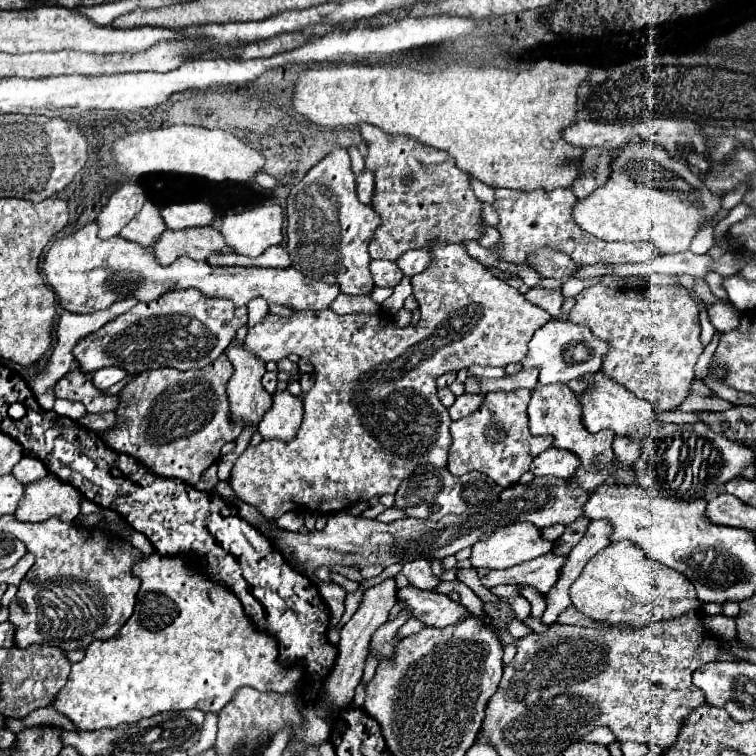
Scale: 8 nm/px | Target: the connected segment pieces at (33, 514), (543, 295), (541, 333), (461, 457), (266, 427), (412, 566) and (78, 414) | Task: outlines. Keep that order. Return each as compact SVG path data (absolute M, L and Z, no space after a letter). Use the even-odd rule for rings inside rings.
M48 474L46 478L28 484L24 498L16 510L16 520L44 522L50 516L58 516L62 522L74 522L80 514L80 492Z
M530 288L526 292L526 300L530 300L532 304L540 306L542 310L546 310L550 316L558 316L560 314L560 306L562 306L562 294L560 290L548 290L548 288Z
M550 320L538 332L534 332L532 340L528 342L528 354L522 360L524 368L540 368L540 382L542 384L556 384L556 382L568 382L572 378L580 378L584 374L594 374L602 366L602 356L606 354L608 344L598 340L590 328L578 326L572 322L558 322Z
M512 390L512 392L492 392L486 394L484 404L470 416L460 418L450 424L452 446L448 470L454 476L462 476L470 470L480 470L488 474L496 484L508 488L518 482L518 478L528 472L530 462L546 448L552 446L550 436L532 436L528 430L526 404L530 402L532 390Z
M276 392L272 408L264 414L262 422L258 424L258 432L264 440L290 442L294 440L302 424L302 414L302 402L296 396L288 392Z
M420 558L420 560L414 560L414 562L408 562L404 568L402 568L402 574L408 578L408 582L416 588L422 588L422 590L432 590L440 580L432 574L430 570L430 562Z
M56 398L56 404L54 404L54 412L58 416L64 416L64 418L70 418L70 420L78 420L86 414L86 408L82 406L82 402L72 402L72 400L62 400L62 398Z

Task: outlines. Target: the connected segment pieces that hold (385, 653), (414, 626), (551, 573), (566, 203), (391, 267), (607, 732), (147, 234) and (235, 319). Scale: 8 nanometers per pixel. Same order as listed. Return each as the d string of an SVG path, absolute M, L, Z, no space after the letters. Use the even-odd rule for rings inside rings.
M400 612L394 620L390 622L384 622L372 636L372 642L370 642L370 648L378 652L378 658L384 660L384 658L390 658L394 654L394 646L396 646L396 640L394 640L394 634L396 630L408 620L408 612Z
M410 618L398 631L398 637L404 638L412 634L418 633L424 624L416 618Z
M552 552L538 556L526 564L514 566L510 570L486 570L478 568L478 578L482 586L492 588L496 584L528 584L538 592L546 594L558 582L562 566L566 564L568 556L556 556Z
M494 188L494 210L500 218L496 230L500 232L500 242L490 248L490 252L510 264L528 264L528 256L540 248L554 248L566 252L578 266L586 264L620 264L620 262L648 262L658 256L658 248L650 242L606 242L590 236L572 220L572 204L576 196L570 188L556 188L546 192L544 188L534 192L518 192L512 188Z
M372 260L370 272L374 278L374 286L380 286L380 288L396 288L404 276L400 268L390 260Z
M598 726L594 732L590 732L590 734L586 734L584 736L584 740L588 740L588 742L596 742L596 744L604 744L604 746L608 746L610 742L614 742L616 738L614 738L614 734L612 734L612 730L608 728L608 726Z
M146 200L146 204L142 206L142 210L138 212L138 216L134 216L120 232L122 238L126 240L134 240L142 246L152 246L154 240L166 230L166 224L162 224L162 216L160 216L160 208Z
M174 290L162 294L158 300L144 304L138 302L126 314L104 324L98 332L92 332L78 340L72 354L80 364L80 370L90 374L106 366L116 366L128 374L154 370L160 366L172 366L176 370L202 368L216 360L232 342L238 328L246 326L246 308L236 308L228 300L206 298L198 290Z

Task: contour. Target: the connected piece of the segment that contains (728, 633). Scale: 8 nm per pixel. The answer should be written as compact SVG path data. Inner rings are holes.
M724 614L718 616L702 616L700 618L702 626L706 630L710 630L714 636L722 636L722 638L736 638L736 622L734 618L728 618Z

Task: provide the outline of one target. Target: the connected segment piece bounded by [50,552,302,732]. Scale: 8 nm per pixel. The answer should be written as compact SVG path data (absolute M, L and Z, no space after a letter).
M158 552L134 564L132 572L142 580L134 614L114 638L94 640L94 644L86 648L86 656L78 664L72 664L66 686L50 704L72 720L76 732L116 728L118 724L132 724L168 710L198 708L202 712L220 712L240 686L252 686L260 692L296 690L302 680L302 668L284 668L278 664L276 640L252 626L242 602L226 586L214 584L194 570L196 568L182 556L170 558Z

